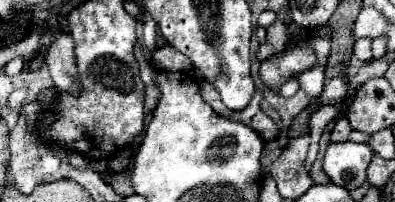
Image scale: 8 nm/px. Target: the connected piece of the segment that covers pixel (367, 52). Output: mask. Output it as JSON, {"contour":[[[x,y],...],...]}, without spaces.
{"contour":[[[362,38],[362,40],[356,40],[356,44],[354,44],[354,56],[356,56],[358,60],[364,60],[364,62],[372,60],[370,38]]]}

